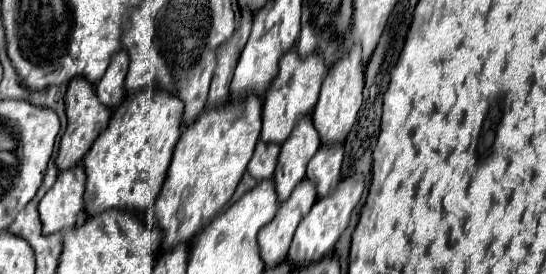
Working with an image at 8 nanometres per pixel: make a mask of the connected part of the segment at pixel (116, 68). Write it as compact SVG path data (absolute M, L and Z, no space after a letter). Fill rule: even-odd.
M117 52L111 56L109 68L105 72L105 76L99 80L97 84L97 96L99 100L107 106L107 108L117 108L121 104L121 100L125 98L125 76L129 70L129 58L127 52Z

